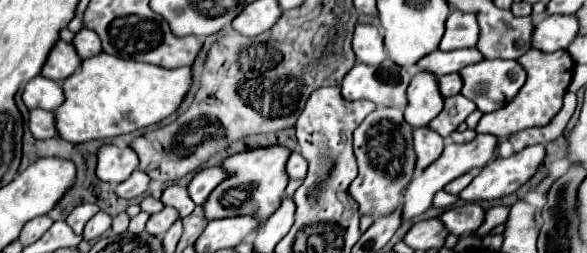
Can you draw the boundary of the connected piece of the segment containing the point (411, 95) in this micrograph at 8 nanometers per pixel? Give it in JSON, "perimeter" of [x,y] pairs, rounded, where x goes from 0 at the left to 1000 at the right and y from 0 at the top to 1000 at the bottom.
{"perimeter":[[[726,277],[705,285],[695,340],[695,419],[688,435],[692,482],[705,506],[729,498],[756,419],[746,308]]]}

